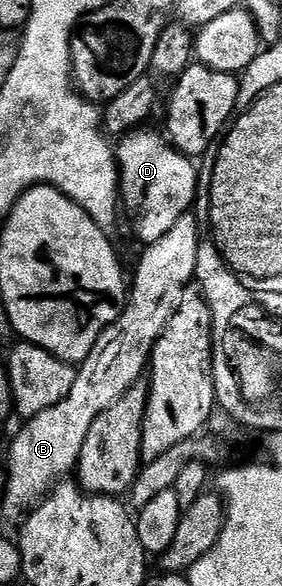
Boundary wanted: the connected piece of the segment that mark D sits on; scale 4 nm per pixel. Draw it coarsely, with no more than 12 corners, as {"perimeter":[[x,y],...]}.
{"perimeter":[[164,134],[116,148],[133,231],[159,241],[197,198],[198,168]]}

